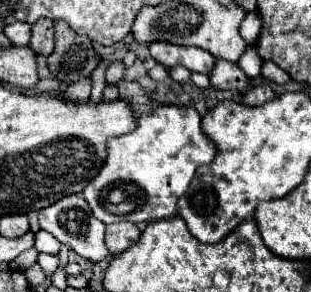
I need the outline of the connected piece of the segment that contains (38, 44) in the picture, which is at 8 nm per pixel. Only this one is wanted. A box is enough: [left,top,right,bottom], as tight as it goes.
[30,20,54,56]

